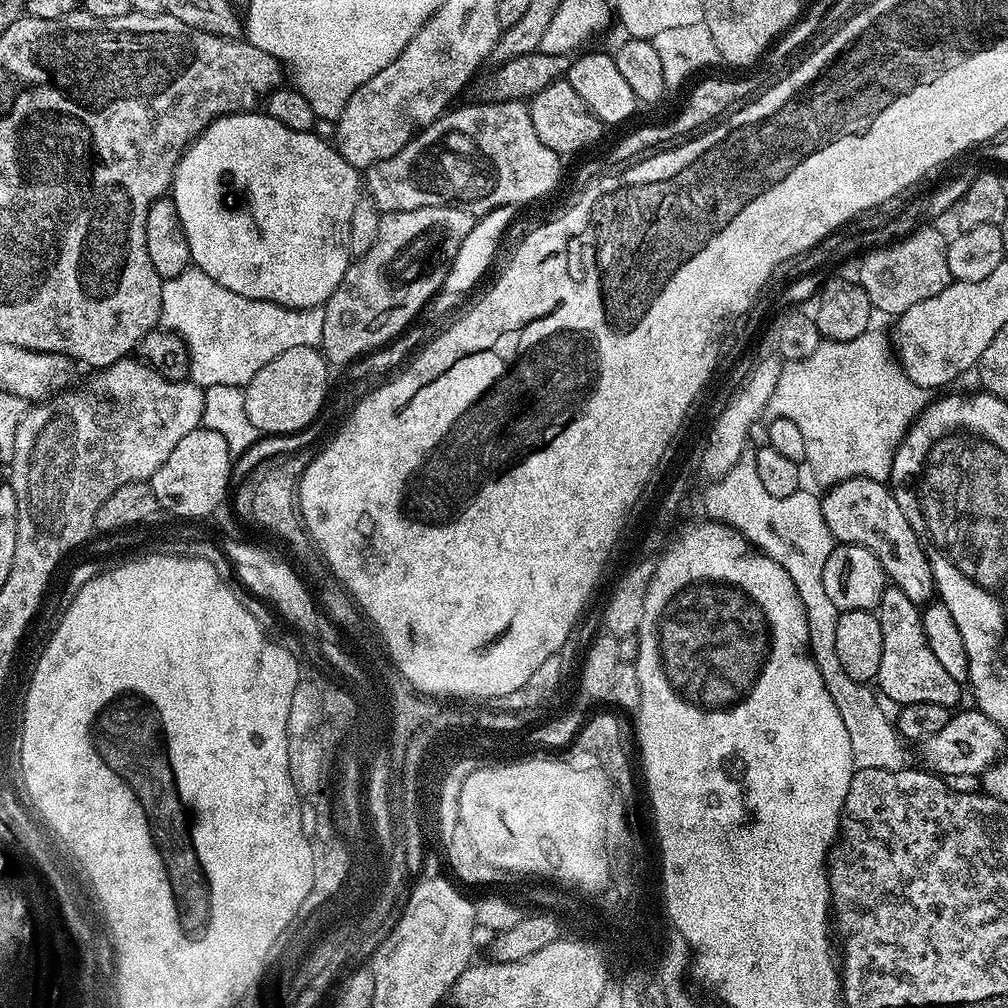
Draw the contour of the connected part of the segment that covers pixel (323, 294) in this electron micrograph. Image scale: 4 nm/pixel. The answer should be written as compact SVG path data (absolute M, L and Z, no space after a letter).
M260 110L235 112L229 116L217 116L211 126L205 128L187 148L176 164L176 173L172 176L170 195L178 210L178 218L182 222L182 230L186 234L186 242L190 246L192 264L200 268L214 282L226 286L226 290L234 290L234 294L249 296L251 300L265 300L271 304L281 304L283 308L319 308L338 290L338 282L346 274L350 263L350 218L354 215L354 202L362 194L360 188L361 173L342 154L337 152L331 143L316 136L315 131L299 132L290 130L290 126L282 126L272 116Z

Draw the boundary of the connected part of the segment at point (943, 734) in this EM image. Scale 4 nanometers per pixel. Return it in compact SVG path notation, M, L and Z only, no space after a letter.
M979 710L973 712L960 712L953 715L934 735L927 737L924 743L924 760L929 769L952 776L976 776L988 771L1005 755L1004 752L1005 729L993 722L990 717Z

